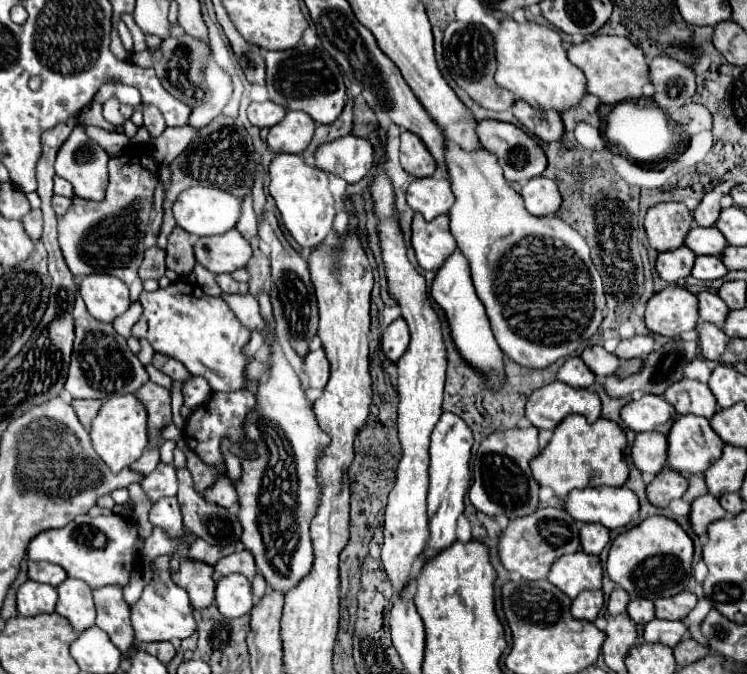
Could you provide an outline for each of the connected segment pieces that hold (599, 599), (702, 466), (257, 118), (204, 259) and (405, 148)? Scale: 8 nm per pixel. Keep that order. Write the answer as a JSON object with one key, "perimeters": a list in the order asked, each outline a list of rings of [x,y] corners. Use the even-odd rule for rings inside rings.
{"perimeters":[[[[583,591],[579,593],[579,597],[573,599],[573,605],[571,605],[571,613],[575,619],[581,619],[581,621],[593,621],[599,611],[603,607],[603,591]]],[[[679,415],[667,439],[667,463],[683,475],[703,473],[721,457],[723,441],[719,441],[719,435],[711,429],[709,419],[705,417]]],[[[265,101],[265,103],[251,103],[247,109],[247,117],[249,121],[263,129],[263,127],[273,127],[275,123],[279,123],[285,117],[285,109],[273,101]]],[[[237,229],[215,237],[201,237],[195,241],[193,249],[197,263],[217,275],[233,273],[235,269],[245,267],[251,257],[251,245]]],[[[409,131],[401,133],[401,165],[413,177],[431,177],[437,169],[423,141]]]]}

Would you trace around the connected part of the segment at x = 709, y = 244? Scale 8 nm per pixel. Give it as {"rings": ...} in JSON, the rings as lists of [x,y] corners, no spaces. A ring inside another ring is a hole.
{"rings":[[[695,225],[687,239],[685,245],[693,249],[697,255],[721,255],[727,247],[727,241],[723,233],[719,233],[717,227],[699,227]]]}

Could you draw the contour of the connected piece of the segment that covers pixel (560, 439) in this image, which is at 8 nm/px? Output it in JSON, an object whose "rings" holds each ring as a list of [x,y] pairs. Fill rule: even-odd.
{"rings":[[[573,413],[555,427],[549,445],[531,463],[533,477],[539,481],[539,485],[551,487],[561,499],[567,497],[573,489],[587,489],[599,485],[621,487],[629,477],[629,465],[623,453],[625,447],[627,437],[619,423],[605,417],[599,417],[595,423],[587,423],[583,415]]]}

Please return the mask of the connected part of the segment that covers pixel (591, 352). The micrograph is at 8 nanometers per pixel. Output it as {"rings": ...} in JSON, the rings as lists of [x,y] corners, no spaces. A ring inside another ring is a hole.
{"rings":[[[593,345],[593,347],[585,347],[585,351],[581,353],[581,359],[585,361],[585,365],[589,365],[589,369],[597,375],[597,377],[609,377],[617,371],[617,367],[621,365],[619,357],[615,353],[605,351],[601,345]]]}

